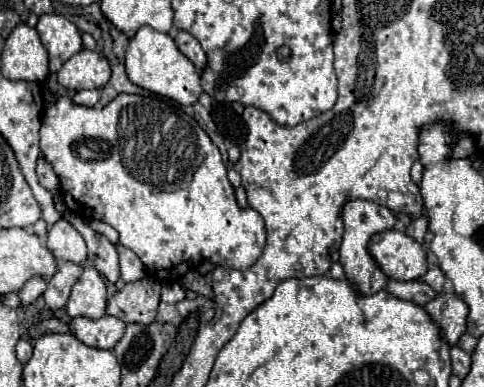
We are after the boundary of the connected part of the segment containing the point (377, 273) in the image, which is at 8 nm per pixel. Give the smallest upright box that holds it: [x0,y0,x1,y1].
[339,200,395,296]

